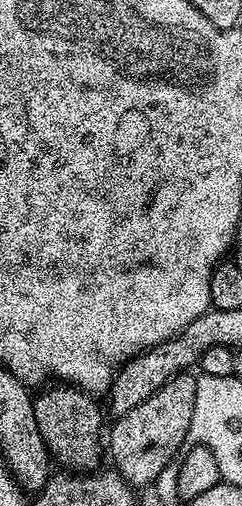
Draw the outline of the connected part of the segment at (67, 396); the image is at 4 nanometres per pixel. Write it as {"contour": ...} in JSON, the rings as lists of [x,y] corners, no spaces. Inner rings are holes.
{"contour":[[[49,385],[36,392],[33,408],[35,409],[35,425],[39,425],[39,433],[47,445],[50,456],[62,463],[62,468],[73,473],[89,473],[98,466],[103,459],[103,427],[101,431],[101,411],[92,394],[82,391],[72,385]]]}

